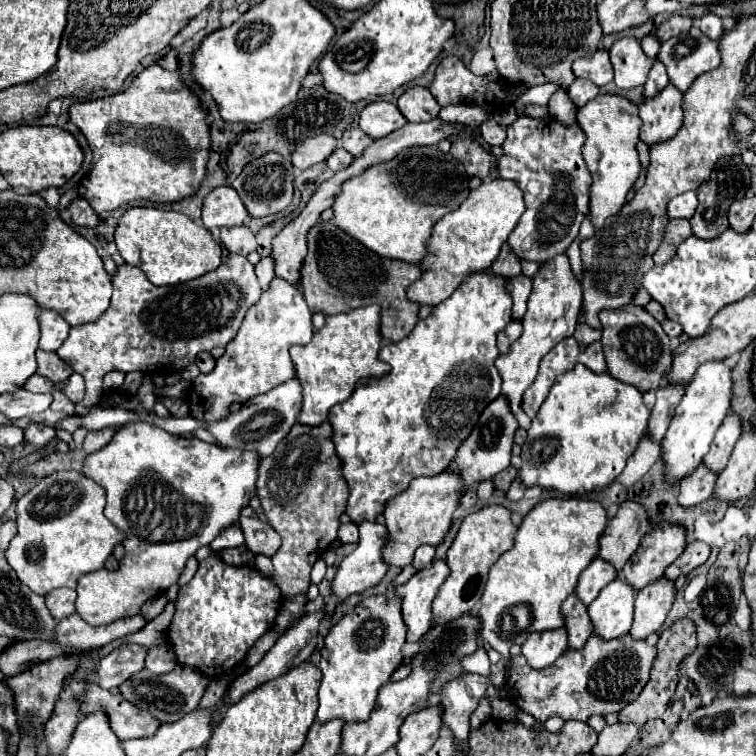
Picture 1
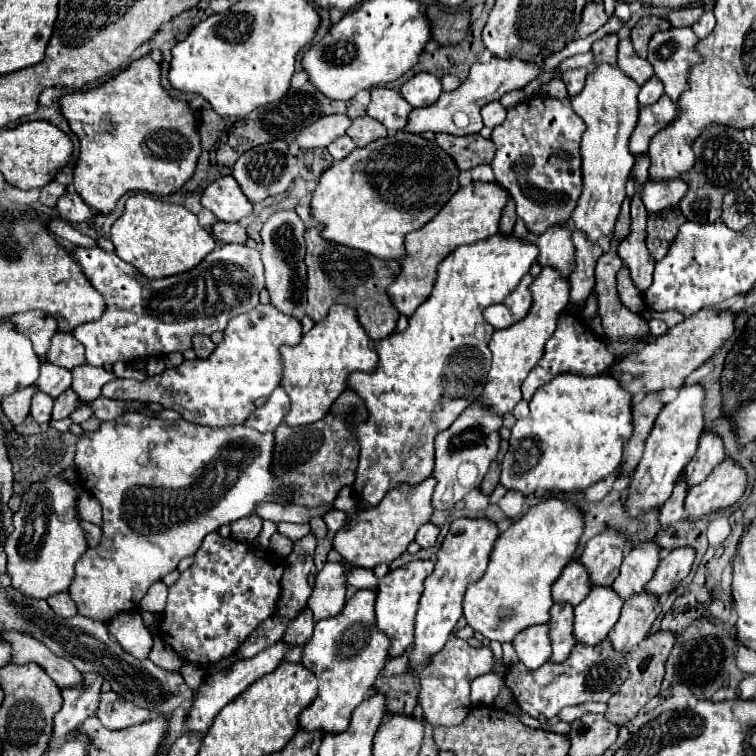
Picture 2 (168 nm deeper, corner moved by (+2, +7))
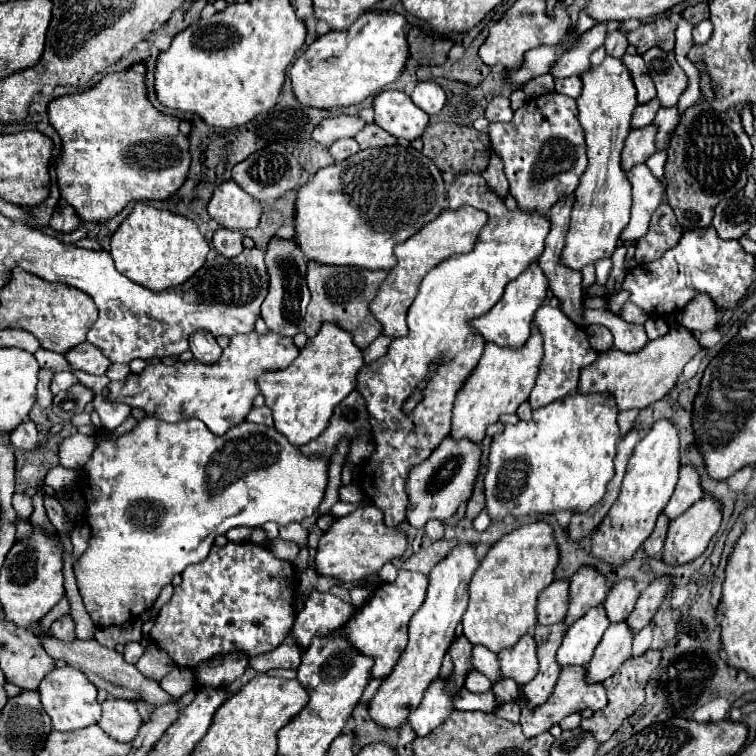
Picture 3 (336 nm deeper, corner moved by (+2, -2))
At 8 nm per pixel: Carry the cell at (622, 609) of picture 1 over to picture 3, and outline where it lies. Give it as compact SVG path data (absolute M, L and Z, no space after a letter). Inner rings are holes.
M592 608L586 616L576 620L566 634L556 652L556 662L564 666L586 666L592 658L596 644L602 640L602 634L610 626L602 608Z

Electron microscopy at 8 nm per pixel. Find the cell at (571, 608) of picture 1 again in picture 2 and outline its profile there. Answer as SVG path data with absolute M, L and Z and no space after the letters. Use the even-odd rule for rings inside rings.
M554 603L552 619L550 619L550 635L552 635L552 657L550 661L562 663L568 659L570 651L576 645L574 639L574 607L568 603Z

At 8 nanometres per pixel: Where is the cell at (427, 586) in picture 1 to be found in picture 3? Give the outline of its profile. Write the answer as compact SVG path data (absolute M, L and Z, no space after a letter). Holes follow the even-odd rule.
M400 570L394 582L378 584L370 600L364 606L356 608L352 618L340 628L342 636L352 644L352 648L356 648L364 656L374 658L374 666L370 672L372 678L386 678L392 672L396 658L400 658L400 652L406 648L408 642L408 622L426 598L426 586L428 578L424 574Z

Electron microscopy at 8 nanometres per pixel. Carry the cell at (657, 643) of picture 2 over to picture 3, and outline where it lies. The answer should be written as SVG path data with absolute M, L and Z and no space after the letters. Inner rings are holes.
M648 650L646 654L642 656L636 656L636 658L630 658L626 660L620 670L616 670L616 674L610 678L610 684L606 686L606 696L608 696L608 704L594 712L592 718L582 718L580 722L580 728L582 730L588 730L594 734L594 738L598 742L606 742L614 732L616 728L620 728L620 724L632 714L636 712L636 708L640 704L644 704L644 684L648 682L648 676L652 674L652 670L656 670L660 664L660 652L658 650Z

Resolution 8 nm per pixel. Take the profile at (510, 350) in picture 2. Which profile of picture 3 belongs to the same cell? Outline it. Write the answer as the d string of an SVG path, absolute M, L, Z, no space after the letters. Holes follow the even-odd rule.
M532 328L532 334L524 348L510 350L500 348L496 344L486 344L484 354L478 360L472 374L464 380L456 394L456 402L452 408L452 430L450 436L454 440L468 438L470 442L480 444L482 436L486 434L486 426L498 422L500 414L514 414L518 406L528 400L530 390L534 388L534 376L538 372L542 360L542 336L536 328Z

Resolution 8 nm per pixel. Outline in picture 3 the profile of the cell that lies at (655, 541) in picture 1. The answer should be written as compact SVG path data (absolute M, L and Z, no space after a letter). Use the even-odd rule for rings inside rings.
M620 580L618 584L614 584L604 600L604 610L606 610L608 620L624 622L628 614L632 612L636 600L638 600L638 592L632 580Z

